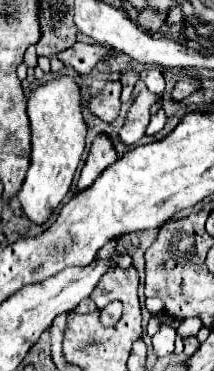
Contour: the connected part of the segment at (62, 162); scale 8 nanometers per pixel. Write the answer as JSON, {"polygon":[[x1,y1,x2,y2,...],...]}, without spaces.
{"polygon":[[60,76,48,84,38,86,28,98,28,118,32,128,30,168,16,198,24,216,32,224,44,224,68,194,74,172,80,164,80,156,84,152,86,124,80,114,78,84,68,76]]}

